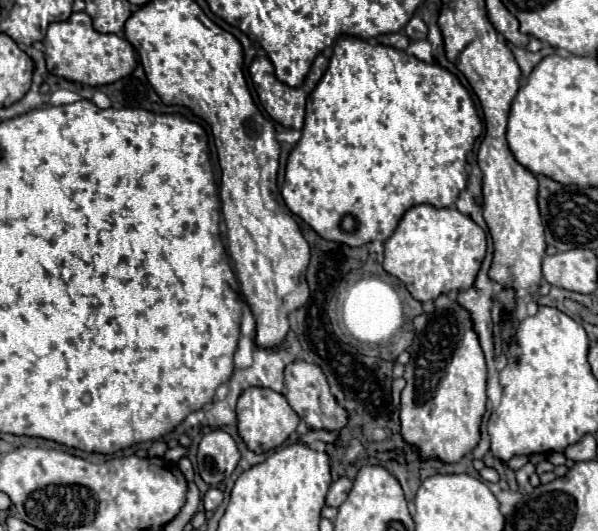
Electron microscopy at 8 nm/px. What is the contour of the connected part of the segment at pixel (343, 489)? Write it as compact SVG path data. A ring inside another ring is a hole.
M339 478L337 482L333 482L331 488L329 488L329 492L327 492L325 504L337 508L341 502L345 502L345 498L349 494L349 486L351 486L351 480L349 478Z

